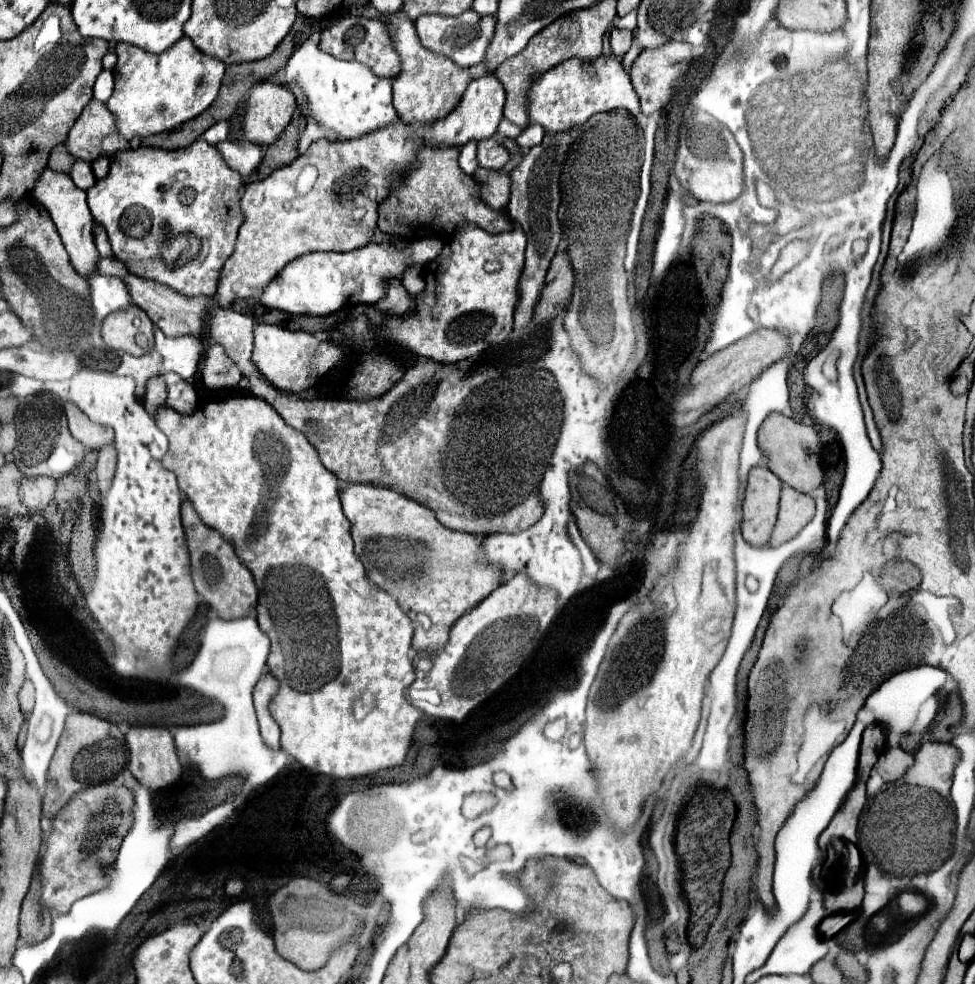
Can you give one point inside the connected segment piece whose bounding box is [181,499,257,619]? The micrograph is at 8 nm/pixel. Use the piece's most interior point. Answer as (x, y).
(228, 586)

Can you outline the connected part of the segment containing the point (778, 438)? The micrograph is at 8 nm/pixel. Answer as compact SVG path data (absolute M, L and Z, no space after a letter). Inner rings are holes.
M773 413L761 425L757 443L765 451L767 467L787 485L801 493L809 493L823 483L823 471L819 467L819 435L813 425L805 425L783 413Z

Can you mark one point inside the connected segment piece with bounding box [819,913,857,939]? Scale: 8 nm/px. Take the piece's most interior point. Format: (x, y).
(833, 924)

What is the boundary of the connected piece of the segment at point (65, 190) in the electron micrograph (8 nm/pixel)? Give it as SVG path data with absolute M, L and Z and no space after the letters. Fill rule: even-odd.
M45 169L41 179L35 183L31 195L33 195L33 199L37 199L41 205L47 207L47 211L63 239L63 245L71 257L71 265L75 267L75 271L81 277L89 277L89 271L97 271L97 259L101 259L101 257L95 247L93 217L87 207L87 201L85 201L85 197L87 197L85 191L81 191L79 187L73 187L73 181L69 179L69 175Z

